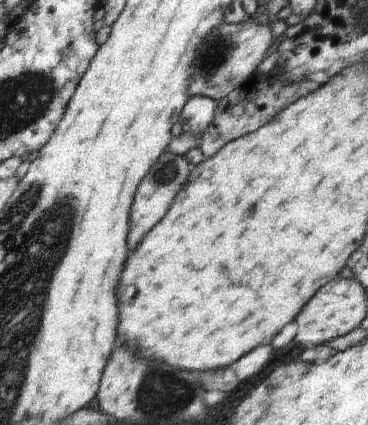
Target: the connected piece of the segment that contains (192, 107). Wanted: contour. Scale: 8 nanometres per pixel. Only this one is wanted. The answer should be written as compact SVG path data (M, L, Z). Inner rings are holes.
M198 95L189 97L179 120L183 132L190 132L190 134L205 132L214 118L216 108L218 108L217 101L212 98Z

